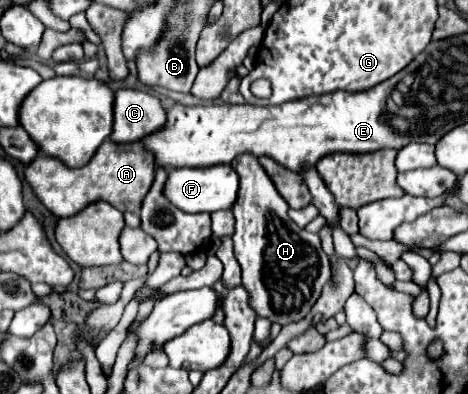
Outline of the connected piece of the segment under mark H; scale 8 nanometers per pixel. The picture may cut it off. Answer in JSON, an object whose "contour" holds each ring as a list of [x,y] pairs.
{"contour":[[[237,156],[231,162],[231,168],[235,168],[235,172],[239,174],[239,194],[231,208],[235,216],[235,258],[239,260],[243,270],[243,284],[251,292],[251,306],[255,308],[257,316],[265,316],[271,322],[279,322],[281,326],[289,324],[291,320],[301,320],[317,302],[323,284],[331,278],[331,262],[321,250],[321,238],[309,236],[301,228],[295,228],[295,222],[291,222],[291,218],[287,216],[289,204],[279,196],[277,188],[271,184],[271,178],[267,176],[267,172],[263,172],[255,156]]]}

